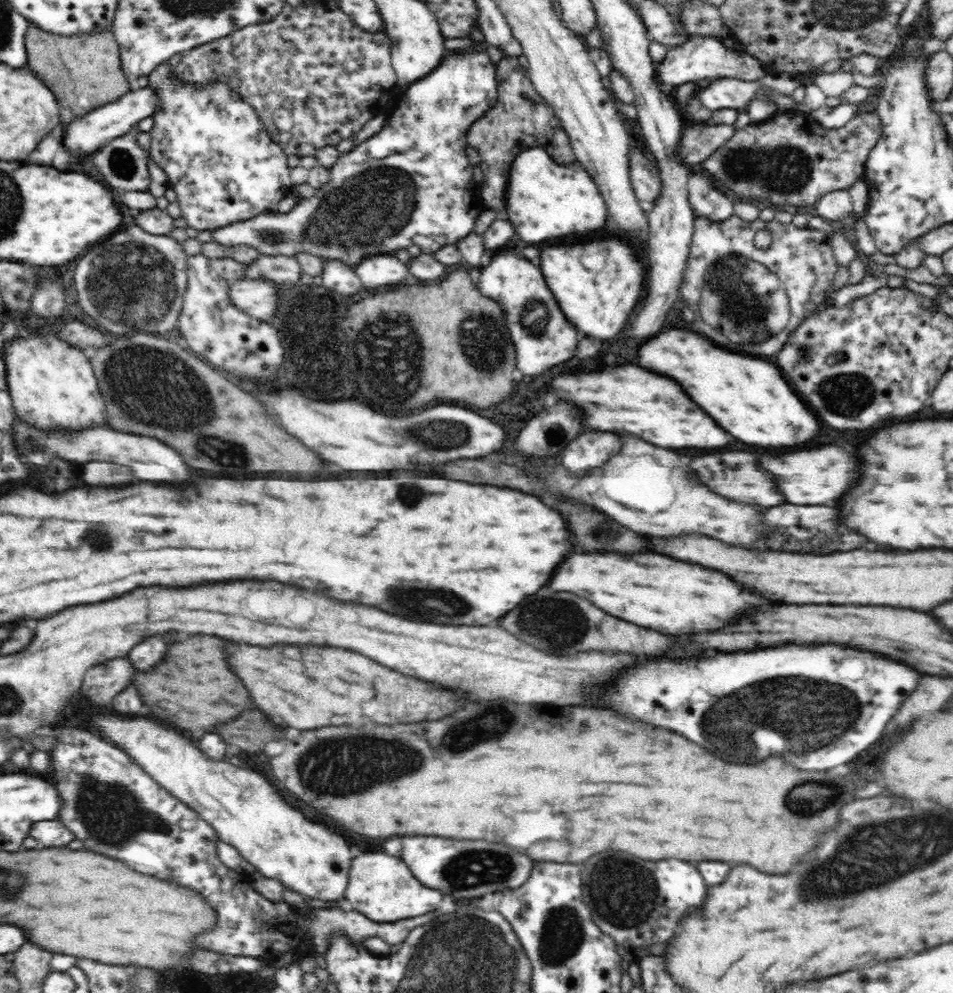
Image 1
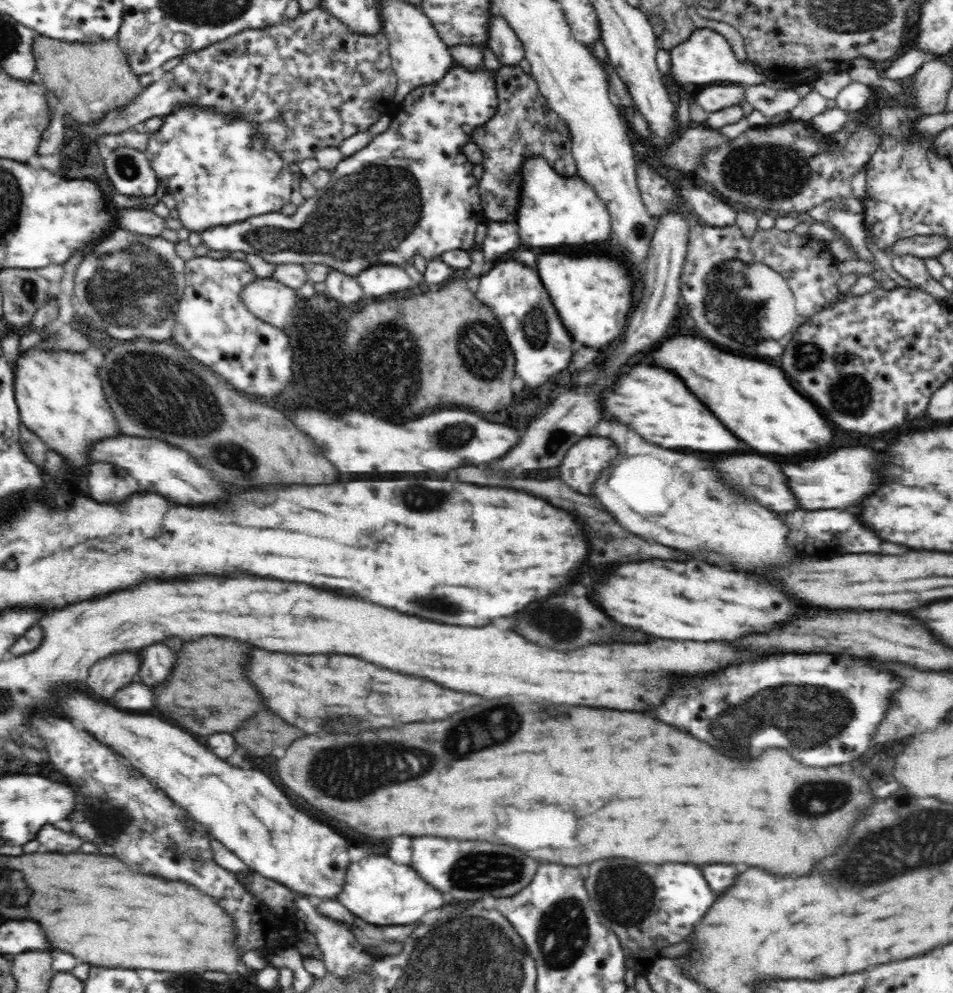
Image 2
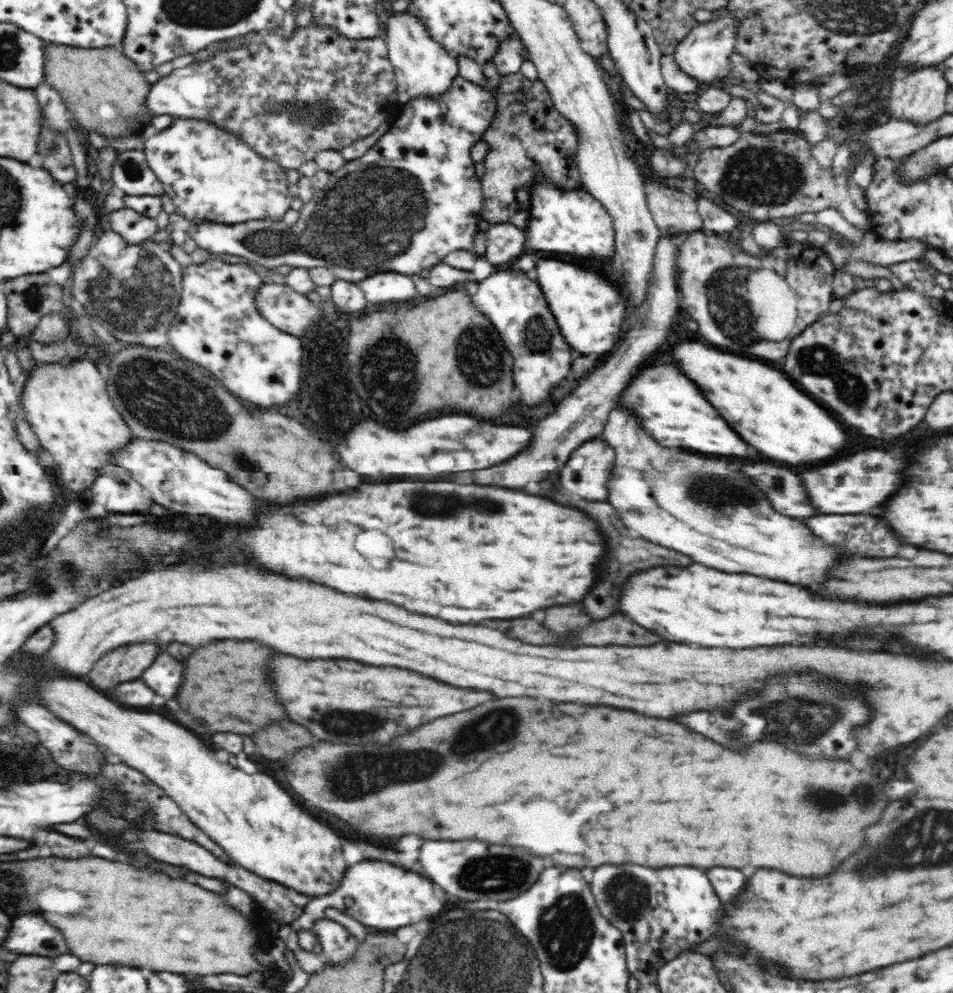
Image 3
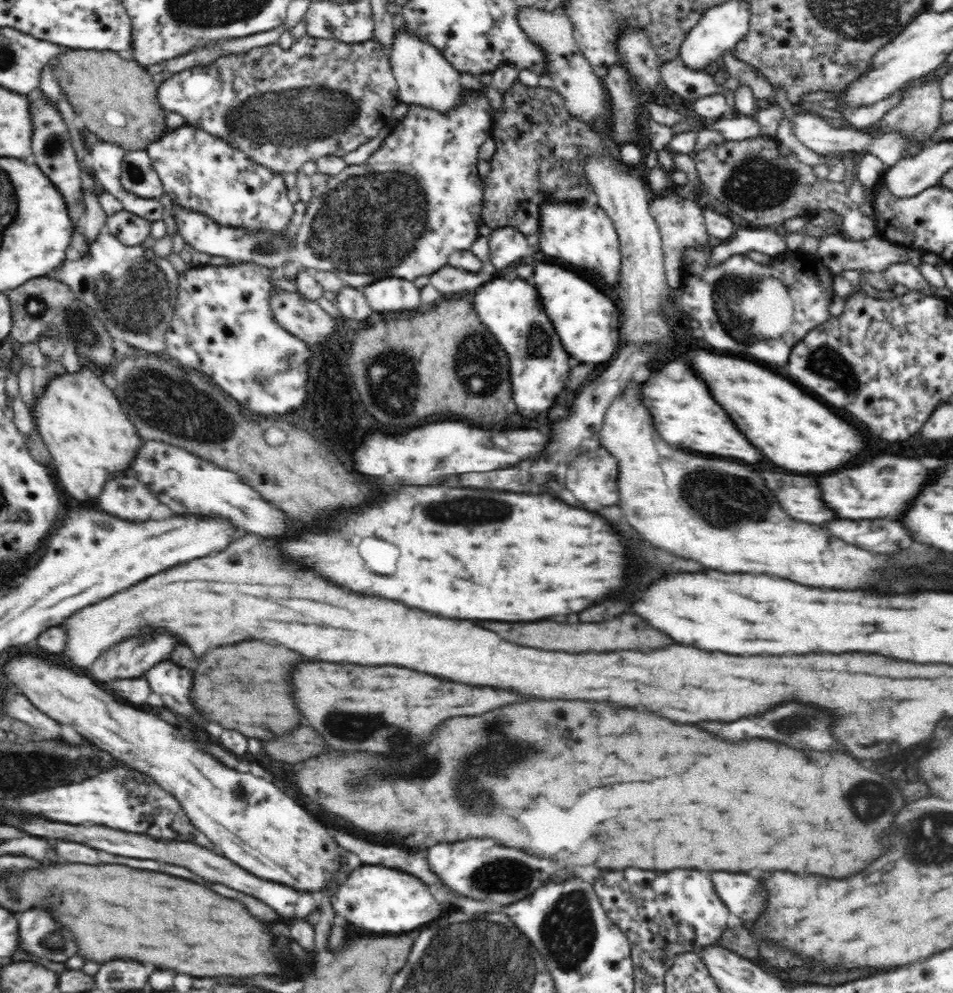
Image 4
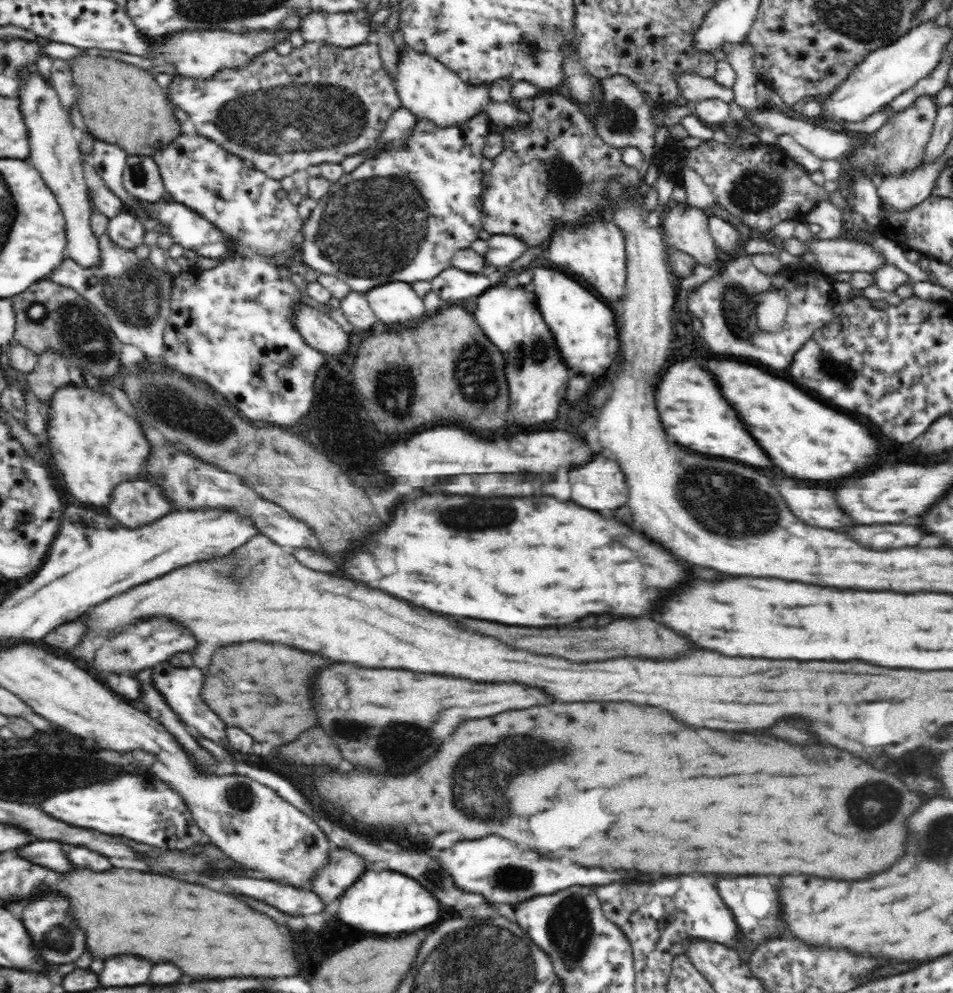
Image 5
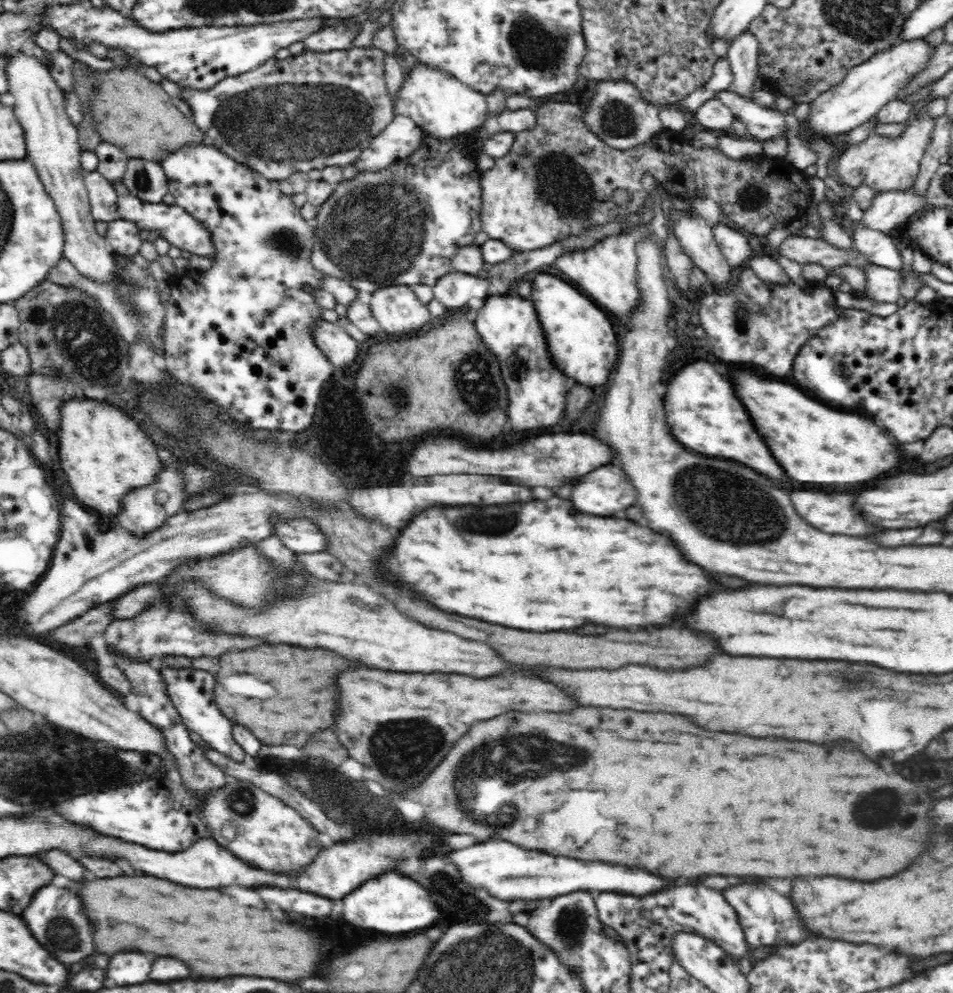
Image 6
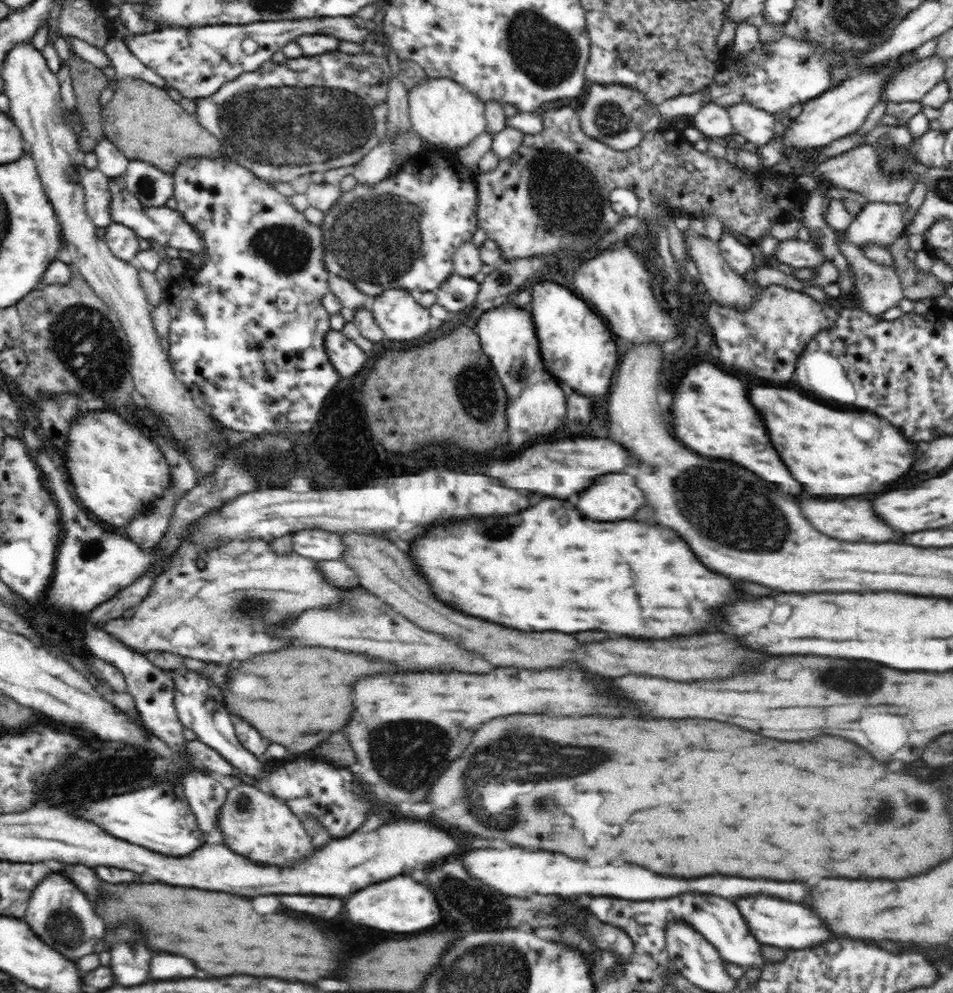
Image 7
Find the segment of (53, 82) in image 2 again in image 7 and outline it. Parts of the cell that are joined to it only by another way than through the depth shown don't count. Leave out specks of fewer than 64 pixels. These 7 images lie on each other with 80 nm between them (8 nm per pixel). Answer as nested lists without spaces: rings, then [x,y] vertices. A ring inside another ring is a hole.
[[[122,78],[115,80],[108,89],[112,89],[114,96],[108,100],[106,106],[101,106],[102,127],[106,140],[114,143],[122,154],[130,160],[141,160],[150,163],[169,175],[176,170],[176,166],[186,160],[186,158],[214,158],[225,156],[226,151],[222,149],[220,140],[216,139],[210,131],[207,131],[198,123],[195,115],[185,110],[183,103],[174,101],[166,88],[158,87],[154,84],[144,82],[144,80],[134,80],[133,78]]]

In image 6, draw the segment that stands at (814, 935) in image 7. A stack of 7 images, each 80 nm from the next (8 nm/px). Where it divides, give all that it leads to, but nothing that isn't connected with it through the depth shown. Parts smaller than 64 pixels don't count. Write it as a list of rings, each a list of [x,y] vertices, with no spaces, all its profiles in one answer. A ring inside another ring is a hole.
[[[766,880],[760,884],[740,884],[740,886],[732,886],[730,890],[724,892],[726,900],[736,910],[738,920],[742,929],[744,929],[744,937],[746,937],[746,945],[748,952],[744,958],[739,960],[739,969],[746,977],[752,968],[750,961],[751,952],[759,946],[772,946],[774,944],[790,944],[790,942],[798,942],[810,938],[810,932],[804,928],[804,922],[800,920],[796,908],[792,906],[790,898],[778,894],[776,890],[772,890]]]

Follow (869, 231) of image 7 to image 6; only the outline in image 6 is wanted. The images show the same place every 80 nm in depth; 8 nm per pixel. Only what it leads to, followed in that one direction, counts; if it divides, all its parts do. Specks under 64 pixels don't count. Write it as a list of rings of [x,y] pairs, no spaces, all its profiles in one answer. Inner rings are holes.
[[[911,188],[876,194],[872,205],[864,212],[864,220],[861,224],[892,237],[892,230],[900,226],[900,223],[905,223],[922,208],[924,202],[926,202],[925,194],[915,194]]]

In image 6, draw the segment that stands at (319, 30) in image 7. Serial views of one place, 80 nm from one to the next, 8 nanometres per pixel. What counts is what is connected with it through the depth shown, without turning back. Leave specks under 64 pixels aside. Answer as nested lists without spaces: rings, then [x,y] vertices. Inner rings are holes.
[[[91,2],[51,5],[40,14],[40,25],[52,26],[60,38],[74,38],[89,47],[102,43],[106,48],[118,48],[136,58],[146,66],[152,66],[163,78],[169,78],[180,87],[185,85],[192,90],[206,89],[218,84],[223,77],[238,76],[250,69],[258,68],[270,60],[280,48],[300,42],[312,32],[324,28],[323,17],[300,20],[283,20],[281,23],[253,24],[250,27],[190,27],[176,31],[151,33],[138,26],[134,19],[122,15],[110,6],[95,8]]]

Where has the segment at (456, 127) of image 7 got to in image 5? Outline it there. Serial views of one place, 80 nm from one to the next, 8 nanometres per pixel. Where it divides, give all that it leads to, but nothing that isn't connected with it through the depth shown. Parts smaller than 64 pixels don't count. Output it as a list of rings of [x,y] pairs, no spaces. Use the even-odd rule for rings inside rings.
[[[420,49],[408,50],[400,56],[393,79],[401,106],[407,108],[415,117],[425,117],[426,120],[441,125],[441,128],[464,124],[490,105],[489,86],[469,85],[456,72],[446,68],[437,57],[421,52]]]

